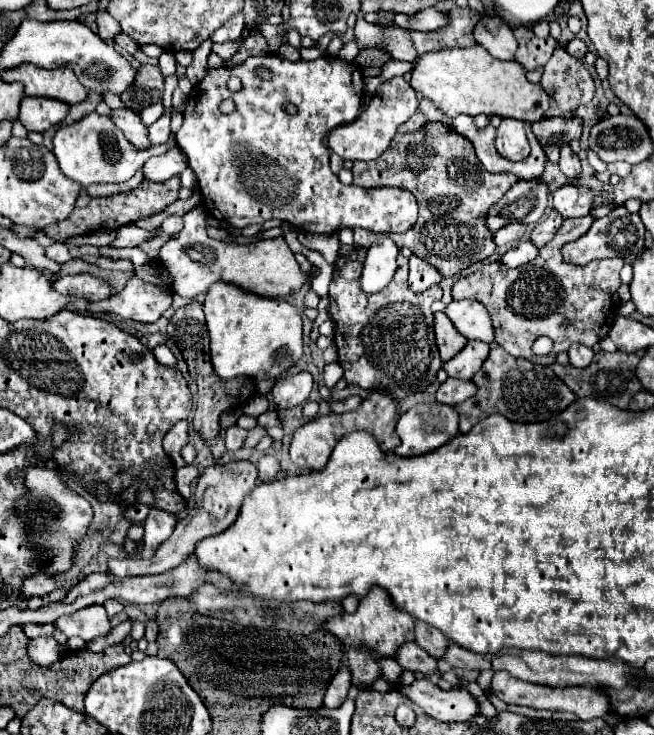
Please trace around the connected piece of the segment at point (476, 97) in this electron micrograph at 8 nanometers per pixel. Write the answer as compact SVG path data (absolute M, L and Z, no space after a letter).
M479 44L471 48L443 48L419 56L411 70L411 88L449 118L459 114L499 114L503 118L517 118L533 124L545 118L549 106L547 92L525 78L525 68L519 62L495 60Z

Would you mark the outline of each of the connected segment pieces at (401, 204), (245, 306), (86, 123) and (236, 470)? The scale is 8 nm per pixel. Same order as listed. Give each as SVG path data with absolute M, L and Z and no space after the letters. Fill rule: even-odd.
M267 54L261 58L247 58L243 64L233 68L215 68L207 70L205 78L191 90L187 100L187 108L183 112L183 126L177 132L177 146L181 146L187 156L189 168L195 172L199 190L203 196L205 210L239 230L251 224L263 224L271 218L281 218L303 232L313 234L333 234L341 228L365 228L369 232L393 234L405 232L413 222L417 222L417 200L409 190L401 188L361 188L361 186L343 186L339 178L329 168L329 148L325 146L327 132L341 124L349 124L357 118L361 96L363 96L363 72L343 62L341 58L321 56L313 62L309 60L281 60L275 54ZM257 66L265 66L273 72L273 78L259 80L253 70ZM229 76L239 76L243 88L239 92L229 92L227 80ZM233 98L235 110L231 114L223 114L219 110L221 100ZM281 102L291 102L297 106L297 116L287 116L281 108ZM237 154L243 154L243 164L237 162Z
M217 282L207 292L203 312L211 338L211 364L215 374L223 380L237 376L281 380L303 356L301 316L283 300L255 296L237 286Z
M91 112L83 120L69 126L61 126L57 130L57 134L53 136L53 154L61 166L61 172L67 178L79 182L83 188L87 188L89 184L97 184L97 182L119 184L131 180L137 174L137 170L141 170L143 162L155 154L155 150L149 152L137 150L121 134L121 130L117 130L111 118Z
M233 462L229 466L211 466L207 468L195 488L195 504L183 516L179 518L173 534L157 548L155 556L151 560L141 558L123 558L123 560L111 560L109 562L109 574L113 576L145 576L145 574L161 574L171 570L173 566L179 566L207 536L215 536L225 532L239 516L243 500L251 494L251 490L257 486L257 468L251 462Z

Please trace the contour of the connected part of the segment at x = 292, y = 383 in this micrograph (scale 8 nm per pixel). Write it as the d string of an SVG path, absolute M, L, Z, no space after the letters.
M299 372L297 376L283 378L271 390L275 410L281 412L281 410L289 410L289 408L295 408L295 406L307 402L311 386L313 384L311 384L311 374L309 372Z

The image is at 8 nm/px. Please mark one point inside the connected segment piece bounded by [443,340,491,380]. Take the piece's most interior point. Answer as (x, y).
(465, 365)

